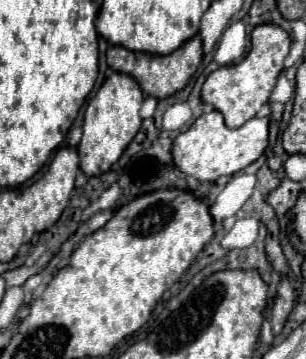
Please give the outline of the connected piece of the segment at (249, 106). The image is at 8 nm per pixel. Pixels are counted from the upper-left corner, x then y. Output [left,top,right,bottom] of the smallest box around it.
[200,24,290,128]

